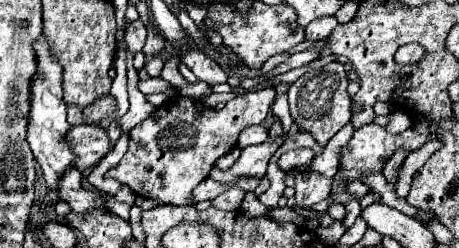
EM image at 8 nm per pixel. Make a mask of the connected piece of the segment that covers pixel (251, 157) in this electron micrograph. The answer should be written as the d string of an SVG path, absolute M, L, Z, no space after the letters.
M281 134L281 136L269 138L267 142L263 142L259 146L243 148L239 160L229 170L223 172L219 168L213 168L209 176L217 182L233 182L237 176L259 176L261 178L267 172L267 164L269 164L271 156L287 140L287 136L289 134Z

